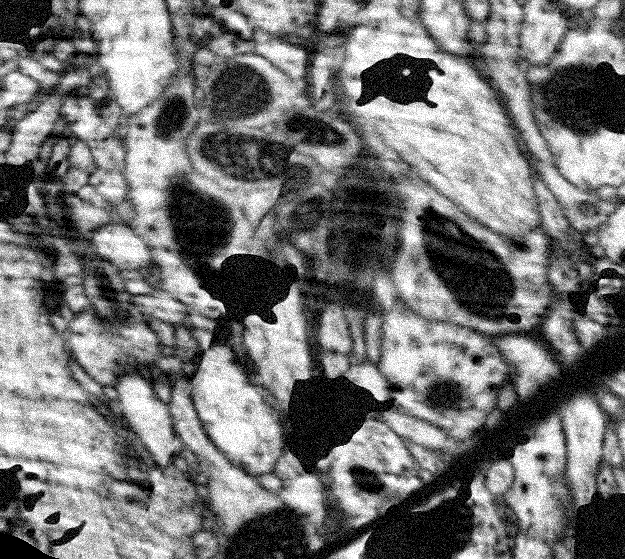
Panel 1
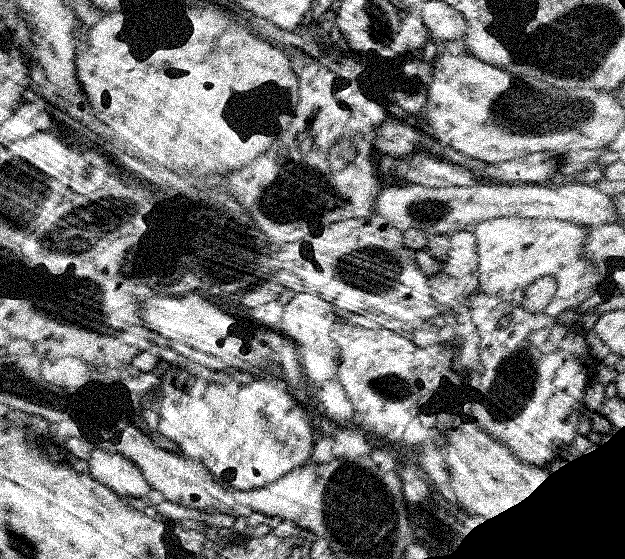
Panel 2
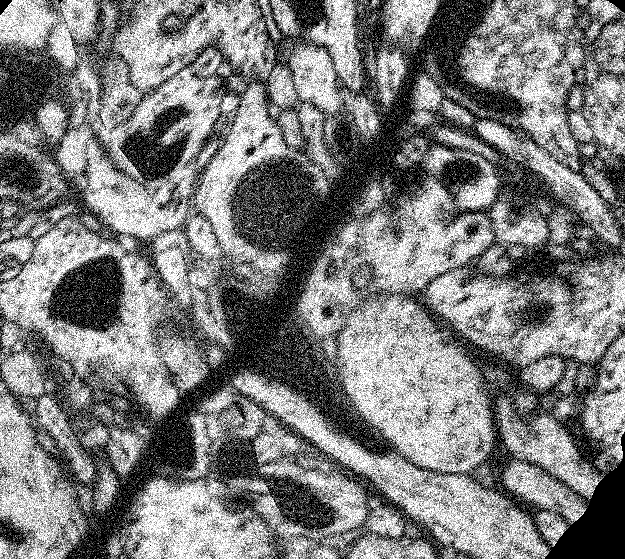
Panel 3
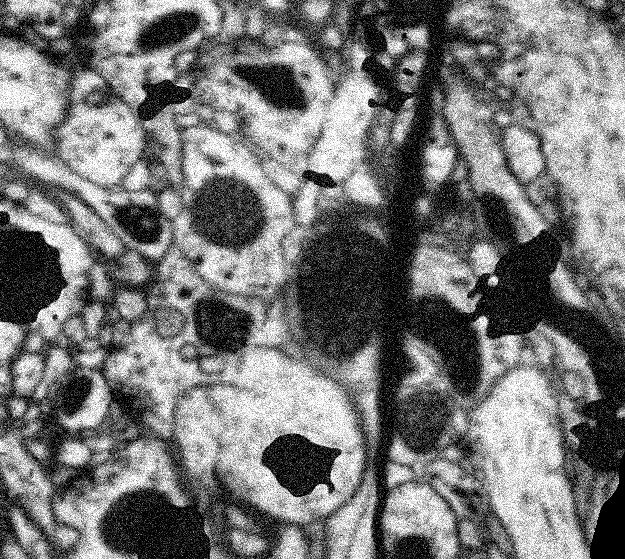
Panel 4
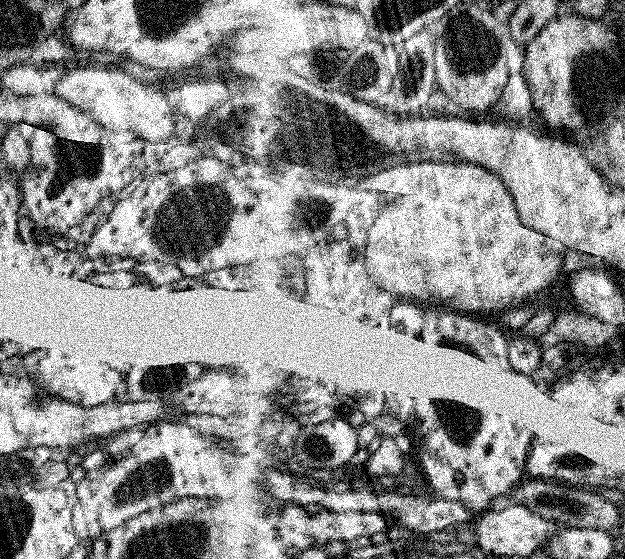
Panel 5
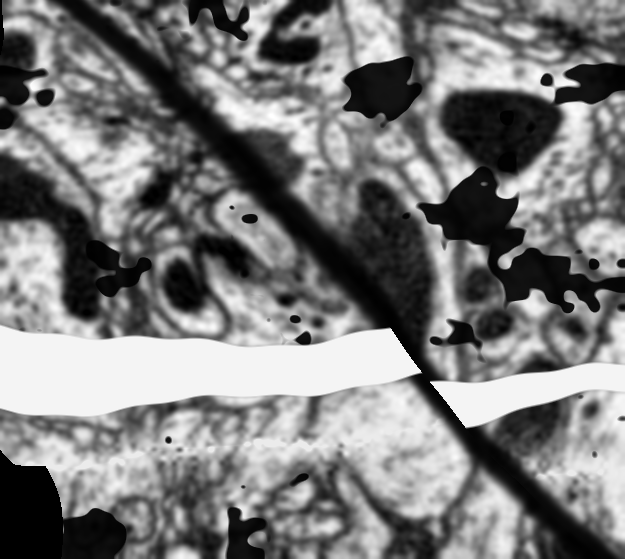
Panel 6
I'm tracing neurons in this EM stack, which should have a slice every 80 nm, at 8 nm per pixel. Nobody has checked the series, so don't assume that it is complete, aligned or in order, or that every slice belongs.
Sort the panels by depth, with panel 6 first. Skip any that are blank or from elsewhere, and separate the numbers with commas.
6, 3, 5, 4, 2, 1

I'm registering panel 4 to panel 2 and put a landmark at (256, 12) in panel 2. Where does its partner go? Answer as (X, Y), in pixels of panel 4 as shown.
(170, 483)

